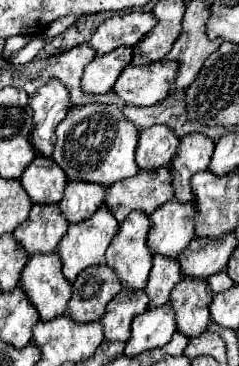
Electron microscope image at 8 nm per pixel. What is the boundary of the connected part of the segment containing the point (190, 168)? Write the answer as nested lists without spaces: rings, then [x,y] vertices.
[[[189,133],[181,137],[181,145],[177,149],[177,155],[171,161],[171,177],[173,177],[173,189],[175,199],[179,203],[193,201],[193,193],[189,187],[189,181],[195,173],[207,171],[209,159],[213,155],[215,143],[201,135],[201,133]]]

